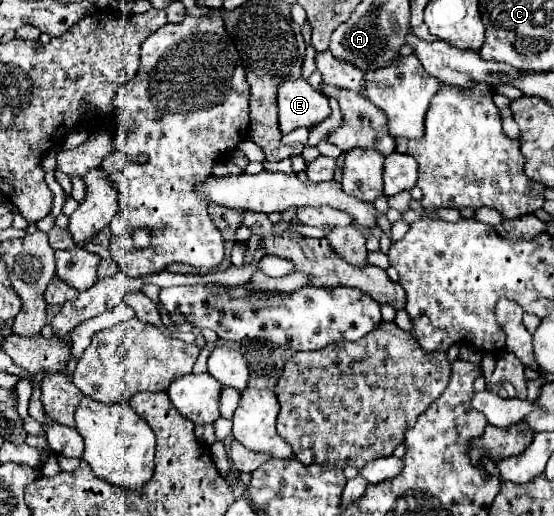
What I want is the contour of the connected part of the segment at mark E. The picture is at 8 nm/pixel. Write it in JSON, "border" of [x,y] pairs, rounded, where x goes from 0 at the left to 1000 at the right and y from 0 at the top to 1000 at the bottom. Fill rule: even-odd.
{"border":[[[549,151],[520,155],[502,171],[505,256],[520,260],[531,248],[563,248],[599,221],[592,190],[570,178]]]}

